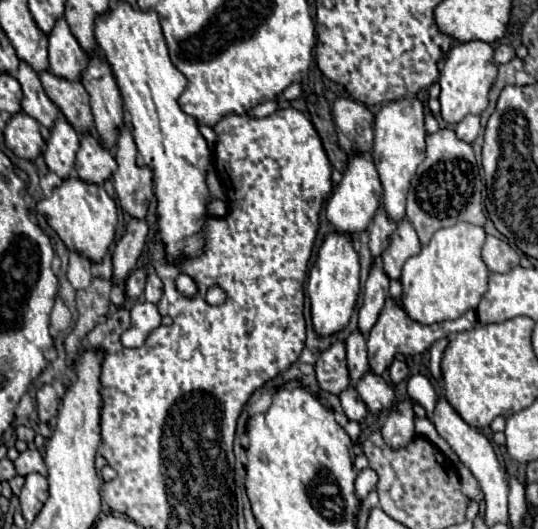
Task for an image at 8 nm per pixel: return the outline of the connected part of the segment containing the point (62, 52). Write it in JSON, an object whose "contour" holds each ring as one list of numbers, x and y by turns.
{"contour":[[65,18,57,20,53,32,49,34,49,64,51,72,65,80,81,80,81,74,85,72,85,50,71,34]]}

